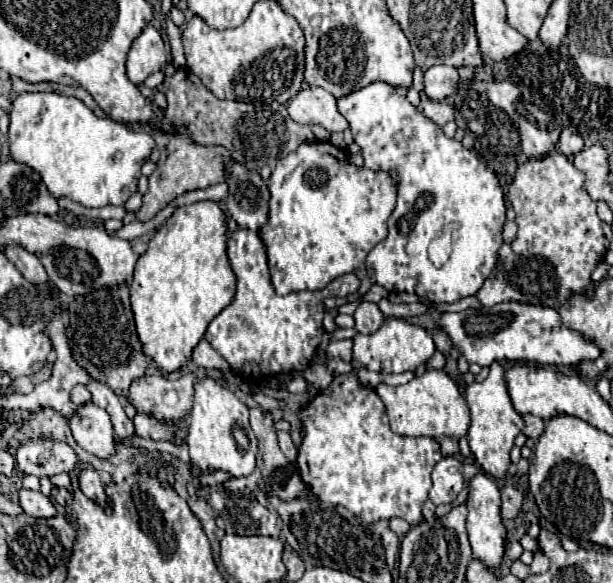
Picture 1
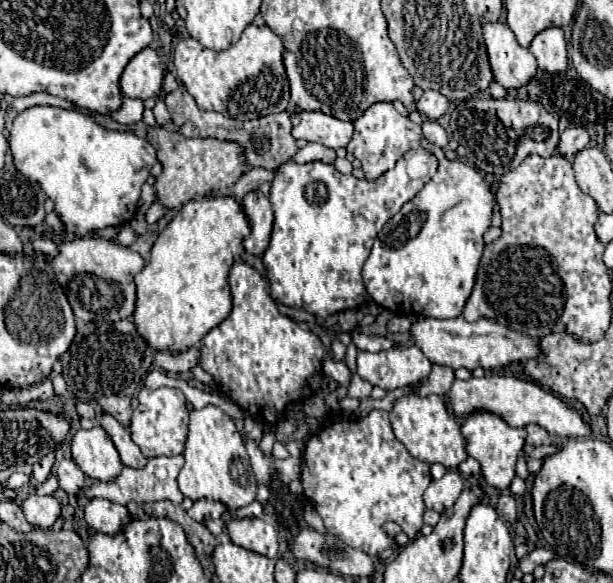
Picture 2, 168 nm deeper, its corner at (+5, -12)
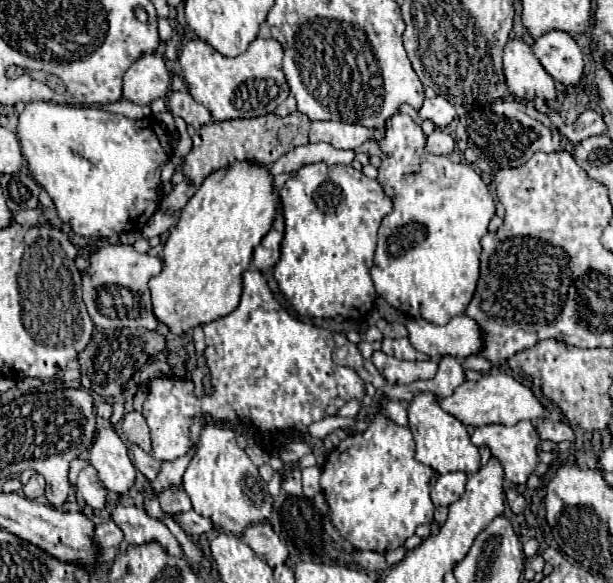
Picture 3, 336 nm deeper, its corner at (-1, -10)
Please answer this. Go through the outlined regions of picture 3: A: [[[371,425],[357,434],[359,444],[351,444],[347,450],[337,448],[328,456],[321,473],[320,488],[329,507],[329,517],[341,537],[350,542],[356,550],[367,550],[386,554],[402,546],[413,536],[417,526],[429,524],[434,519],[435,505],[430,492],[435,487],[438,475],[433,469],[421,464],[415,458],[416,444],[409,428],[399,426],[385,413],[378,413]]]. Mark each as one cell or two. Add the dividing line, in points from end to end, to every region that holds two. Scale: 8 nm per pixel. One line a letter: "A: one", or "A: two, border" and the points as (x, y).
A: one

